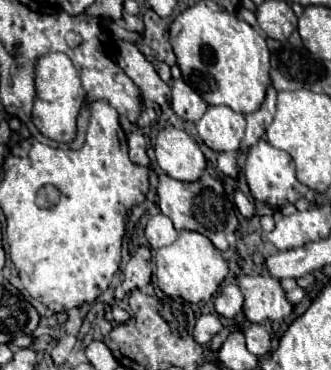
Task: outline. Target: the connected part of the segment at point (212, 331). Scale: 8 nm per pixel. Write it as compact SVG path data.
M205 314L205 316L199 316L197 318L197 324L195 324L195 332L193 332L193 338L197 340L197 344L211 344L213 336L223 328L221 320L217 314Z

